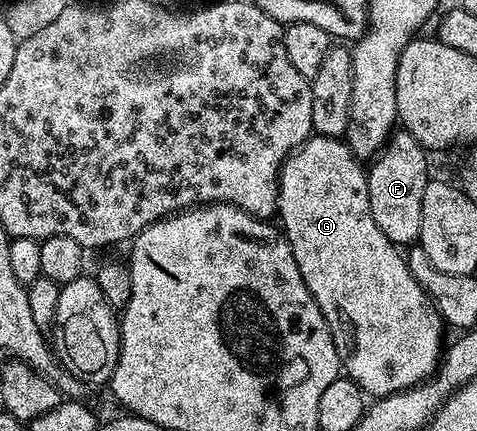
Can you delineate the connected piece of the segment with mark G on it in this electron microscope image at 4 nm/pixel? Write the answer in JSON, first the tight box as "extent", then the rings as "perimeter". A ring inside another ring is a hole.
{"extent":[276,134,444,397],"perimeter":[[[315,134],[282,164],[276,215],[282,218],[280,230],[290,242],[300,277],[304,277],[304,285],[320,305],[320,313],[324,313],[341,370],[367,396],[381,397],[407,391],[434,374],[444,351],[444,324],[428,293],[412,277],[405,254],[380,233],[380,225],[372,218],[367,174],[367,168],[341,138]]]}

